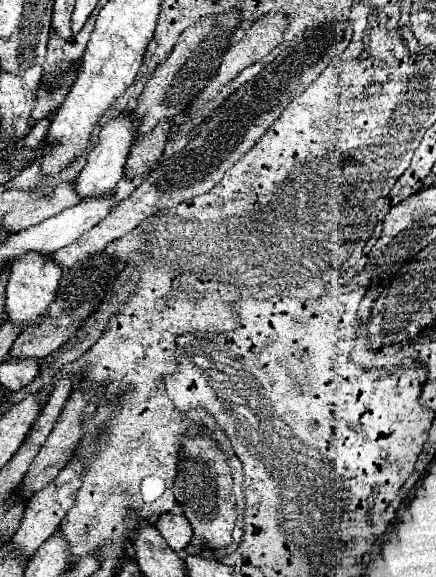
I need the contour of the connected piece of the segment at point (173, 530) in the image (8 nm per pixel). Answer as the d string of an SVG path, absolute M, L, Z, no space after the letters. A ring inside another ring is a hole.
M162 514L156 522L156 528L160 530L160 534L174 552L182 552L192 540L192 526L186 520L186 516Z

